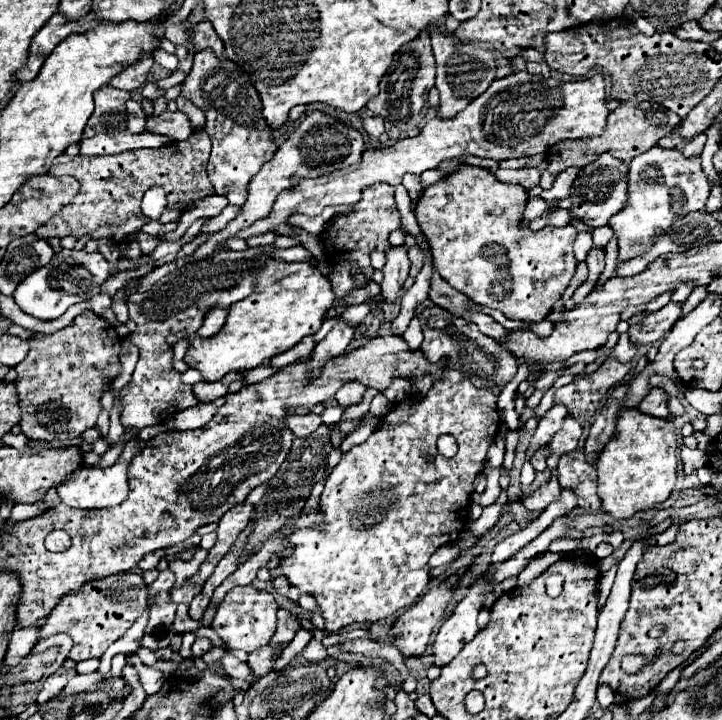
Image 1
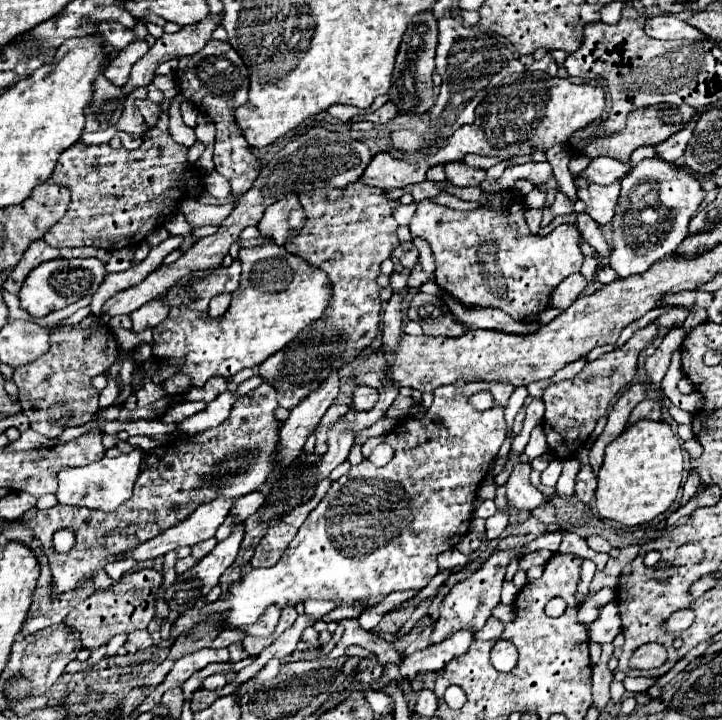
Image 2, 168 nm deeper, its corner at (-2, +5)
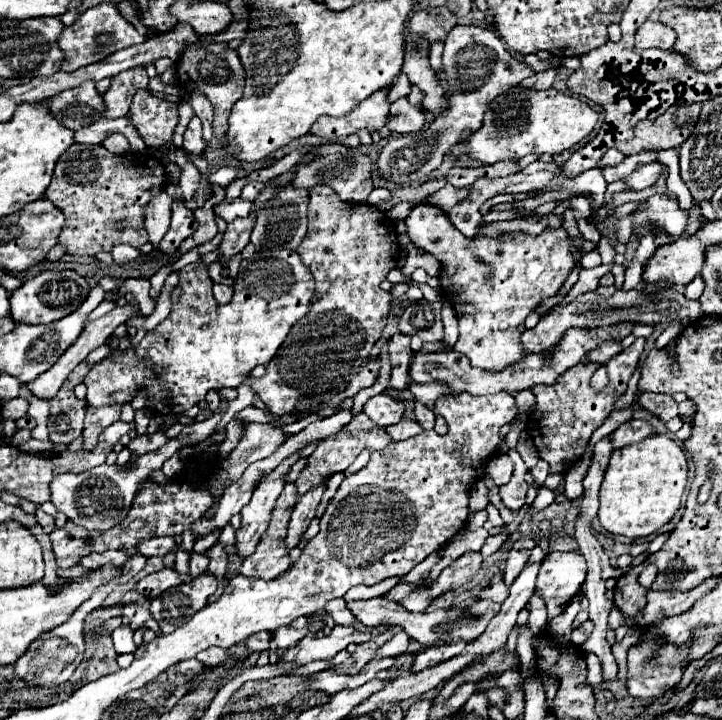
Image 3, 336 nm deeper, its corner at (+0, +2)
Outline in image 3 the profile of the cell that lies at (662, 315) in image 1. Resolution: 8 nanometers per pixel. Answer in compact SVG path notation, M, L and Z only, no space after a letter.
M639 337L633 341L631 347L617 353L605 363L607 373L609 373L609 385L603 391L595 393L589 387L589 377L601 364L583 363L583 361L575 365L575 369L567 369L567 373L563 373L563 377L559 377L559 381L555 381L553 385L537 385L535 389L531 389L535 393L537 405L529 413L527 431L539 451L539 457L549 463L551 473L565 473L571 465L575 465L575 461L581 459L581 455L587 449L591 433L609 417L609 413L613 411L613 403L627 389L627 381L637 369L643 347L645 347L645 339Z

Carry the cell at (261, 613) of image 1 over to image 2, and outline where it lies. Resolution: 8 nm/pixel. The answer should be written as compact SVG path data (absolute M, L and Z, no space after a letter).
M269 606L267 612L259 618L259 622L251 624L251 626L243 626L243 632L249 632L251 636L271 636L277 628L277 620L279 620L279 608L277 606Z

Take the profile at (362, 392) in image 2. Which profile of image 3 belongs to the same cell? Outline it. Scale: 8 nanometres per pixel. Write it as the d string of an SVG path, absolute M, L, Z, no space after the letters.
M375 395L371 397L365 407L363 407L363 413L379 427L387 427L387 425L393 425L397 423L405 409L403 409L403 403L395 397L389 397L389 395Z

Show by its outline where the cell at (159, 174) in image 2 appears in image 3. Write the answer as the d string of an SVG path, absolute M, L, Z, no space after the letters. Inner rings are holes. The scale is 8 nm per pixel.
M75 143L67 149L53 173L53 181L45 191L45 197L53 201L65 213L65 227L57 237L57 243L65 247L69 255L97 255L101 251L111 251L115 245L129 243L133 247L141 247L149 241L147 229L143 225L143 211L147 203L163 191L163 167L155 157L141 155L141 153L127 153L127 155L113 155L103 145L81 145ZM117 223L125 223L127 227L117 229Z

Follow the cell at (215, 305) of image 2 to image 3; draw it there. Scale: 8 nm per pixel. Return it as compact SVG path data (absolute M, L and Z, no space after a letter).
M215 283L215 285L213 285L213 295L215 295L215 301L217 301L219 305L225 305L225 303L229 303L231 297L233 297L233 287Z

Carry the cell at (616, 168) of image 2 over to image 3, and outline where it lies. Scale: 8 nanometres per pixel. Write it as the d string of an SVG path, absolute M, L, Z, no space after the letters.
M649 163L649 165L643 165L641 169L635 169L631 175L627 175L625 179L621 179L629 189L635 189L635 191L641 191L645 187L651 187L655 185L659 173L661 173L661 163Z

